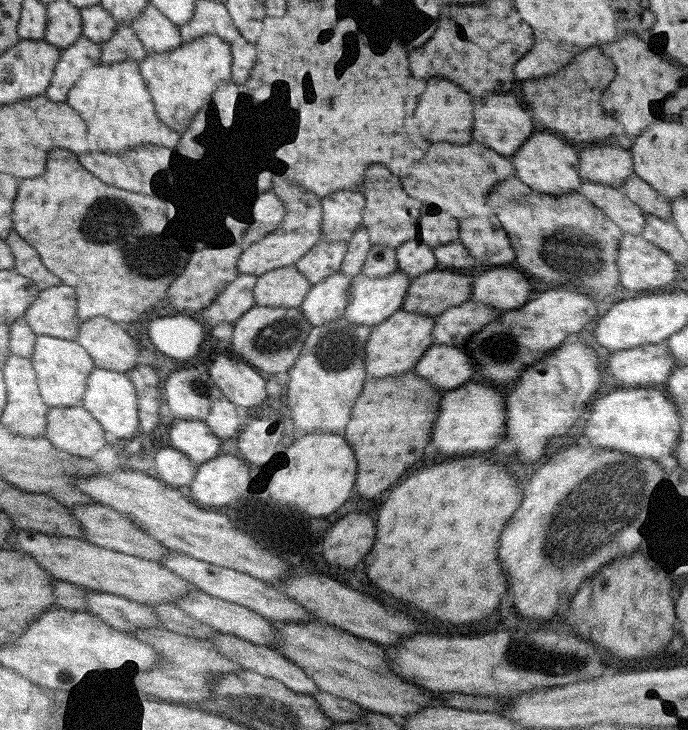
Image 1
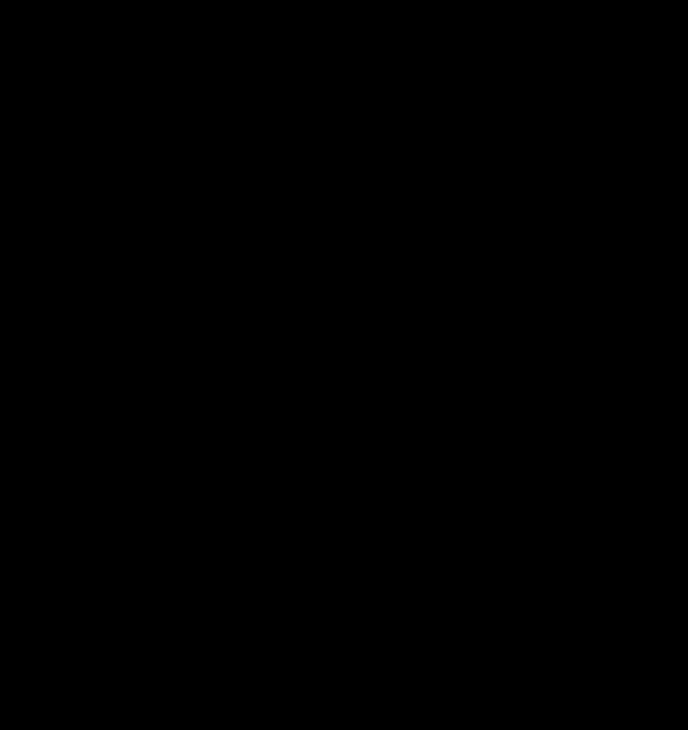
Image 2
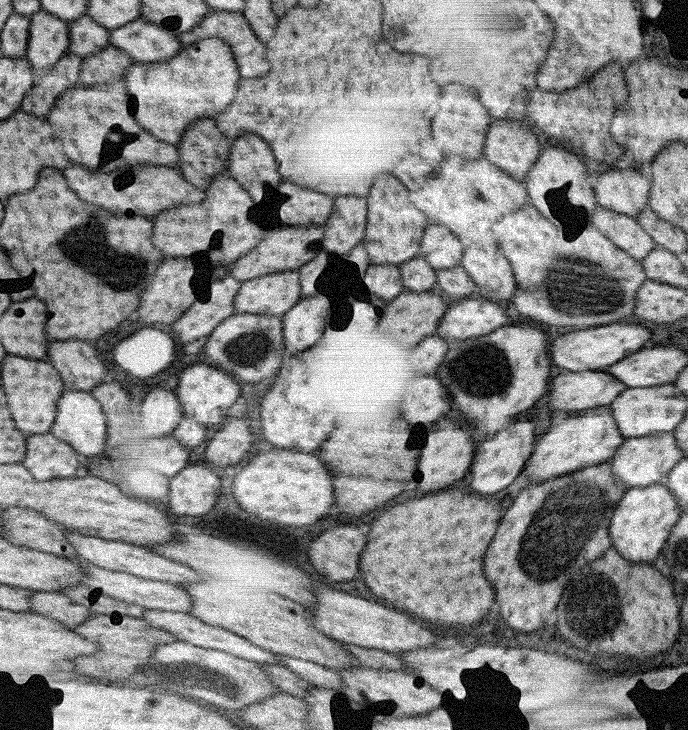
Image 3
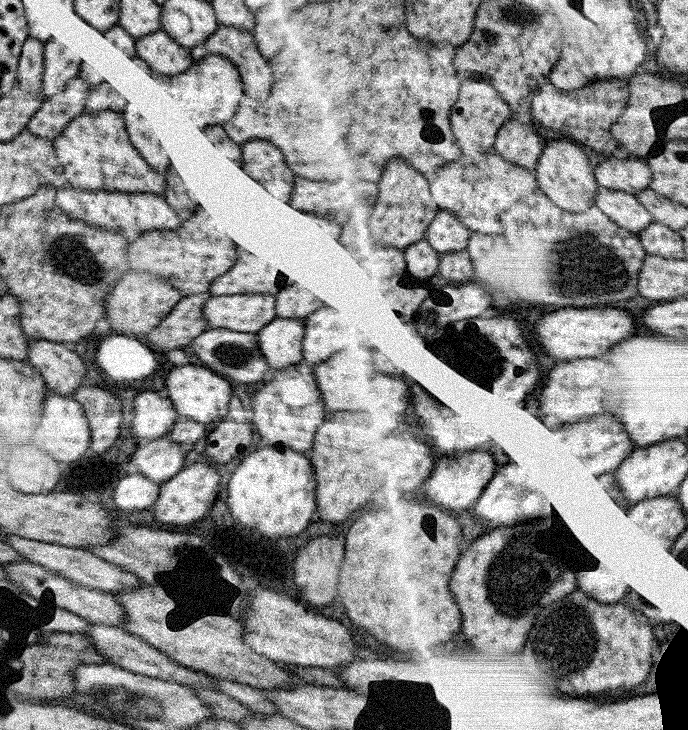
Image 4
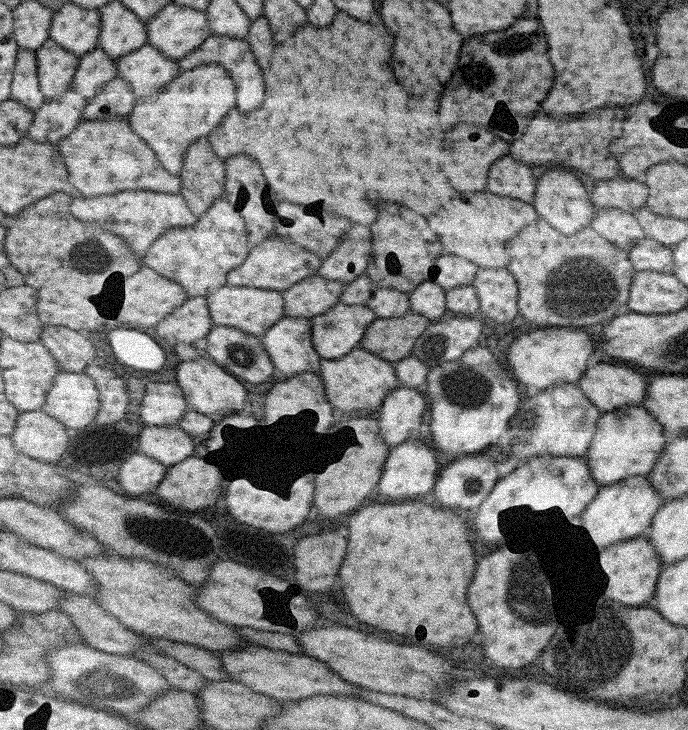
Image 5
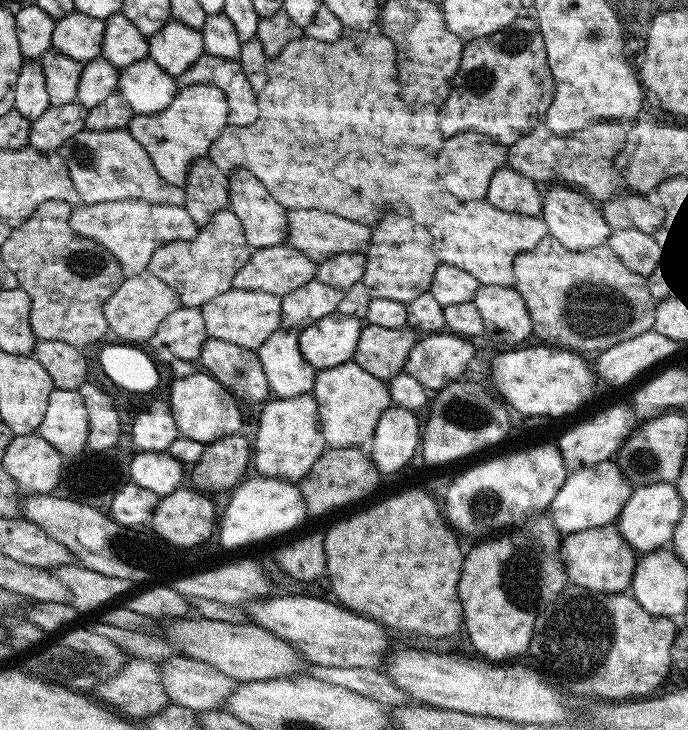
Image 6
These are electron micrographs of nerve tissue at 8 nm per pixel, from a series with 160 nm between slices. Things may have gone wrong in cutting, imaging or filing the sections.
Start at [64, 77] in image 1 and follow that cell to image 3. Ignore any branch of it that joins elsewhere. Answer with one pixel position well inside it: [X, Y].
[65, 76]

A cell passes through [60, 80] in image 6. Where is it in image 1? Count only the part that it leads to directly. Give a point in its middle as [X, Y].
[65, 20]

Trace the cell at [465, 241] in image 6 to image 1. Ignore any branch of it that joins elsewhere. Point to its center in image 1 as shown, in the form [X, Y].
[457, 178]

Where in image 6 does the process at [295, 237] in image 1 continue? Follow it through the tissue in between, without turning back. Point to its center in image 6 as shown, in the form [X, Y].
[277, 269]

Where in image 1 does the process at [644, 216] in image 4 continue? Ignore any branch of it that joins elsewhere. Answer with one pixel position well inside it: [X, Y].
[613, 202]

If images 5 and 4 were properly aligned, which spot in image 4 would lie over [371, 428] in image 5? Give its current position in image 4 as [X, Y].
[356, 435]

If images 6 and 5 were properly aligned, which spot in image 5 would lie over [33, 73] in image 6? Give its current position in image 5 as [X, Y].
[29, 74]

